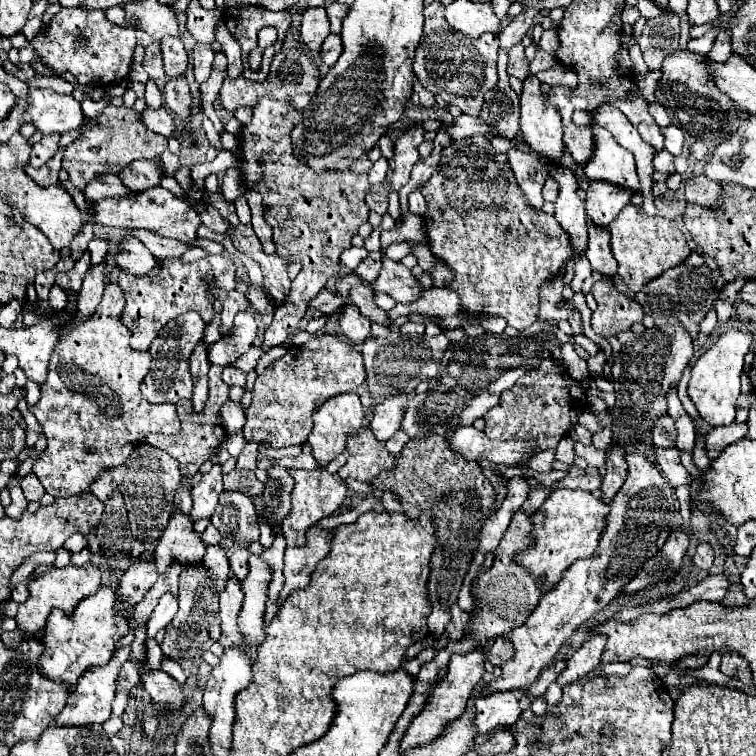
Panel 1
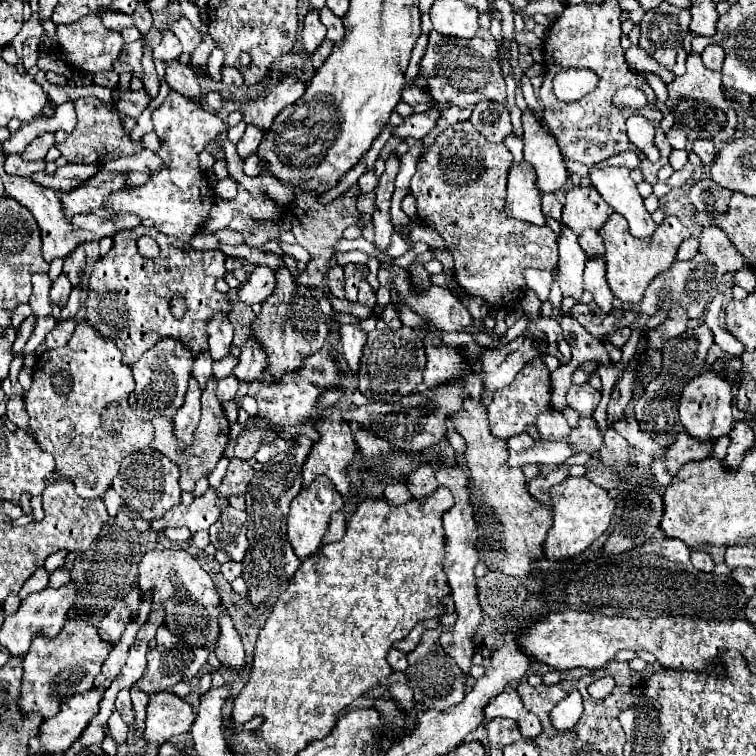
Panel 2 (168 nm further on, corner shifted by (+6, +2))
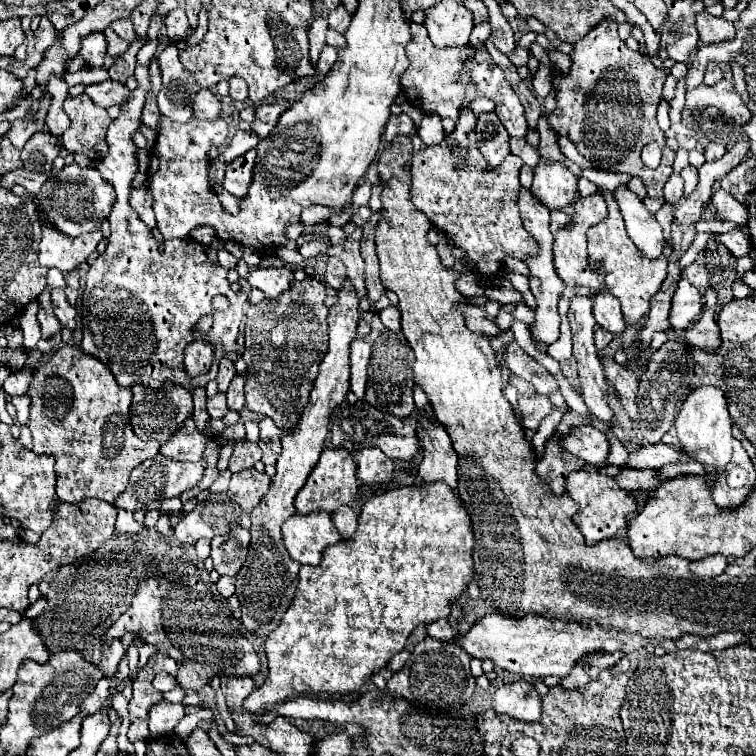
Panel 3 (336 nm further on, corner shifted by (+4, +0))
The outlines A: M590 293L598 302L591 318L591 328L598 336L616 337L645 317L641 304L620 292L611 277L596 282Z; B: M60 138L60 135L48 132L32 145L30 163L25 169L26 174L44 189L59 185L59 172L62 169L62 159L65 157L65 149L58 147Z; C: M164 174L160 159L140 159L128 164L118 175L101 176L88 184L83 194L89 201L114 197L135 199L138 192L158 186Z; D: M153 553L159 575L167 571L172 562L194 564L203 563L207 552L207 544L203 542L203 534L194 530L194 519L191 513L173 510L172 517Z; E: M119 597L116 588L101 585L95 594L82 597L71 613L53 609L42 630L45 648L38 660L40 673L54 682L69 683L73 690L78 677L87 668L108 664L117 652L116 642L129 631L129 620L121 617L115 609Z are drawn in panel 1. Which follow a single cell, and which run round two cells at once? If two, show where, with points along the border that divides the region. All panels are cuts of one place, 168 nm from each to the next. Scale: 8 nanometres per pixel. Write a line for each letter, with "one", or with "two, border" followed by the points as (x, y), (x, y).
A: one
B: two, border (59, 148), (48, 161), (39, 167), (33, 167), (30, 163)
C: two, border (116, 175), (128, 187), (137, 192)
D: one
E: one

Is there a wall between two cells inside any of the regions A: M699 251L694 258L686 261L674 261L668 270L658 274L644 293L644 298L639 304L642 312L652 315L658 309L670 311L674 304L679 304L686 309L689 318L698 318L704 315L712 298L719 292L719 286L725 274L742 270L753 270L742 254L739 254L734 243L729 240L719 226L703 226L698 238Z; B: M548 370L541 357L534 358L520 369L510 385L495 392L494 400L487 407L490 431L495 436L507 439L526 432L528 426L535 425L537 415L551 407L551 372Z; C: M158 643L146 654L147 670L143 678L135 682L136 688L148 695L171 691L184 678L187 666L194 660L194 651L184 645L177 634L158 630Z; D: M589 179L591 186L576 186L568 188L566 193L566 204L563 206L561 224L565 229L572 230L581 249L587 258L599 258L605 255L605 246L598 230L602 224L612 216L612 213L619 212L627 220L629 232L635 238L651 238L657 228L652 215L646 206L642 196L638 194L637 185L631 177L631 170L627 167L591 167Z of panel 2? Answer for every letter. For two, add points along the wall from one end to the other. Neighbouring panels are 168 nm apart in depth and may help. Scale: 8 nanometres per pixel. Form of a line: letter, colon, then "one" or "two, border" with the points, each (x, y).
A: one
B: one
C: one
D: two, border (591, 186), (602, 198), (615, 211)

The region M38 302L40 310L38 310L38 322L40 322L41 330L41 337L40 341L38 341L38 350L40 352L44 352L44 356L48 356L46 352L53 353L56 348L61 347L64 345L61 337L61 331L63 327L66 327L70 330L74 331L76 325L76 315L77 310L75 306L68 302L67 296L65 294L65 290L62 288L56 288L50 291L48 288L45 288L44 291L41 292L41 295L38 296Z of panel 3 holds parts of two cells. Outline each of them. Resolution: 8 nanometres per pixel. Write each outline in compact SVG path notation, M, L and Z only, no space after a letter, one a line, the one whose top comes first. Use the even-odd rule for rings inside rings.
M45 288L38 296L38 302L40 310L38 310L38 322L40 322L41 337L38 341L38 350L44 352L44 356L48 356L46 352L53 353L56 348L64 345L61 337L61 331L63 330L62 324L59 323L58 318L54 315L51 291Z
M56 288L51 291L51 300L54 315L58 318L59 323L62 324L62 327L66 327L74 331L76 325L76 315L77 310L75 306L68 302L65 290L62 288Z

